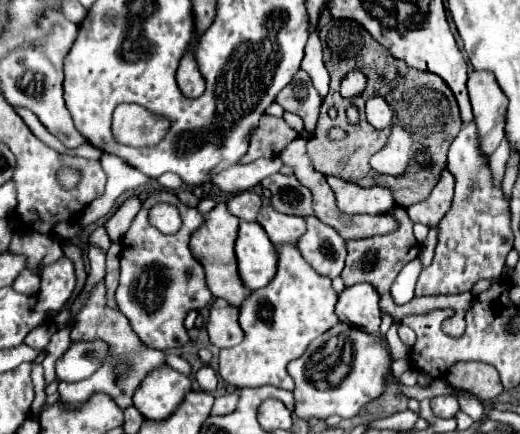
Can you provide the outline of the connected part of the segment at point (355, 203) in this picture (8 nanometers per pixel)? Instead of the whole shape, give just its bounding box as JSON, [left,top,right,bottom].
[326,176,394,214]

